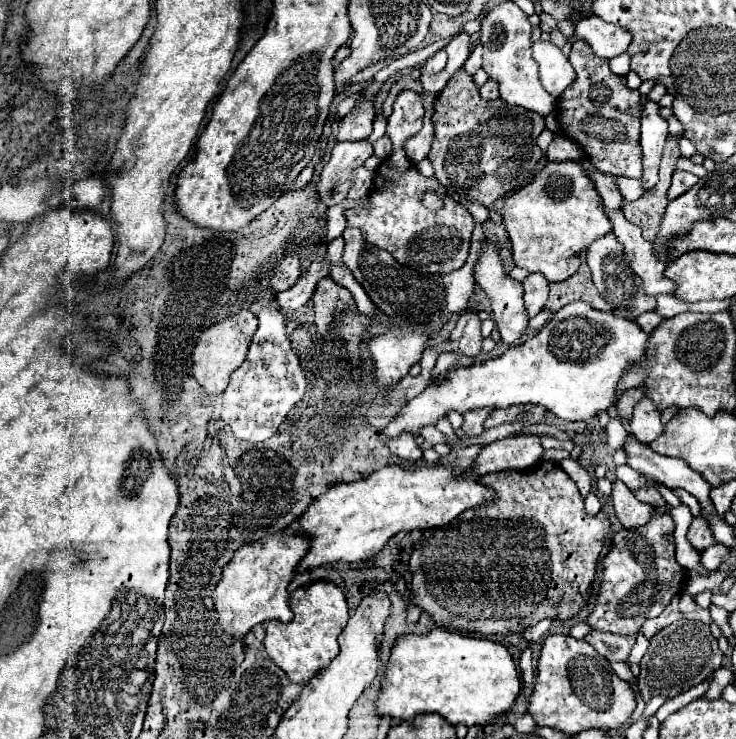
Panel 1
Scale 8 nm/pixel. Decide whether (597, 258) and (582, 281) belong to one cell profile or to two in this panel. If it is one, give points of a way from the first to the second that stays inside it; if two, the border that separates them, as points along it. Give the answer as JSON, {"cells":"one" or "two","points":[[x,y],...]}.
{"cells":"two","points":[[585,250],[587,255],[588,267],[590,268],[592,274],[592,281],[594,282],[595,288],[598,290],[598,293],[612,306],[611,313]]}

